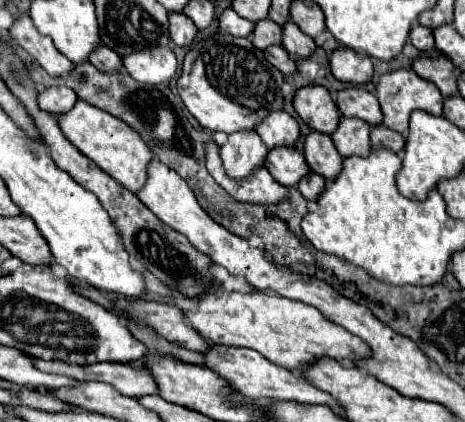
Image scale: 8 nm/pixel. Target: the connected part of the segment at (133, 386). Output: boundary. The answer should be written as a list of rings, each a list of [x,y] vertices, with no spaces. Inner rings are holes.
[[[32,359],[32,363],[44,373],[66,375],[78,381],[102,381],[112,385],[118,393],[128,393],[132,397],[156,393],[156,383],[144,369],[132,369],[122,363],[96,363],[96,365],[72,365],[66,361],[42,361]]]

